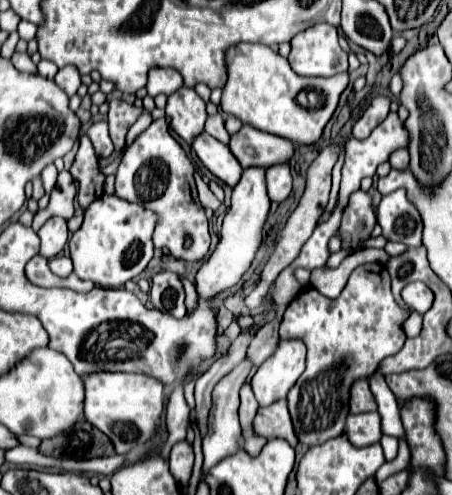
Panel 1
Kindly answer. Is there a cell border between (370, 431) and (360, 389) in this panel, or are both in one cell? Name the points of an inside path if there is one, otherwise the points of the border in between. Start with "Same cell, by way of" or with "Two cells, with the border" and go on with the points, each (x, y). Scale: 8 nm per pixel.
Two cells, with the border (350, 414), (376, 412)

